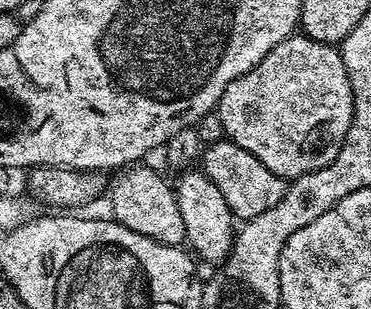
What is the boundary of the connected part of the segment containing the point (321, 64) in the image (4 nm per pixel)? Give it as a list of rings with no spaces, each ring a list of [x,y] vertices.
[[[305,36],[286,38],[276,44],[260,64],[224,88],[216,112],[220,116],[220,124],[224,124],[226,138],[244,148],[244,152],[256,156],[264,168],[283,180],[293,180],[332,164],[348,136],[354,115],[352,84],[339,47],[328,42],[314,42]]]

